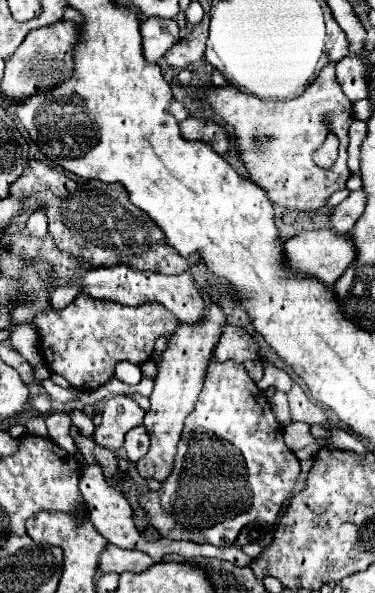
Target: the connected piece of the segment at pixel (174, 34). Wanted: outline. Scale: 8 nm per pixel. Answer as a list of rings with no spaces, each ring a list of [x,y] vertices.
[[[153,16],[141,24],[141,36],[145,58],[149,62],[159,62],[165,52],[179,40],[179,26],[175,20]]]

